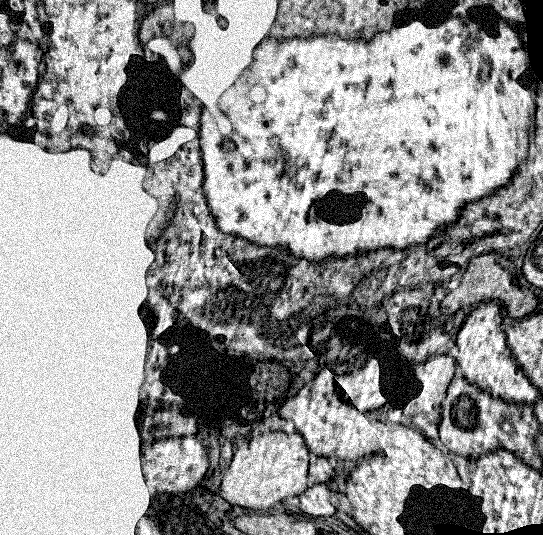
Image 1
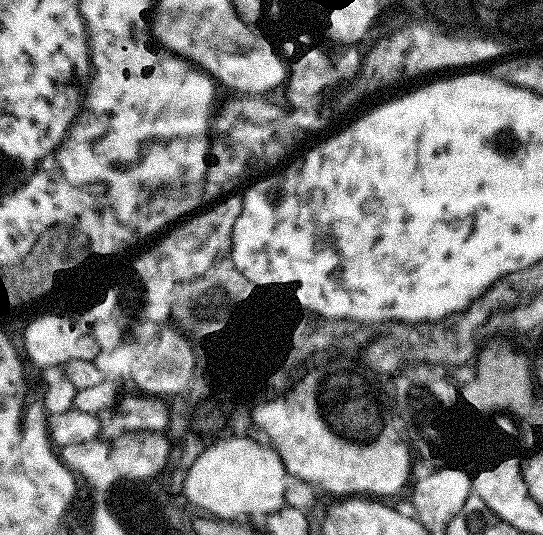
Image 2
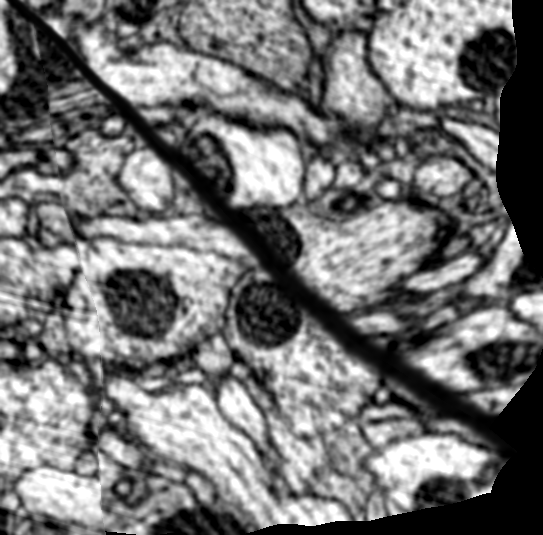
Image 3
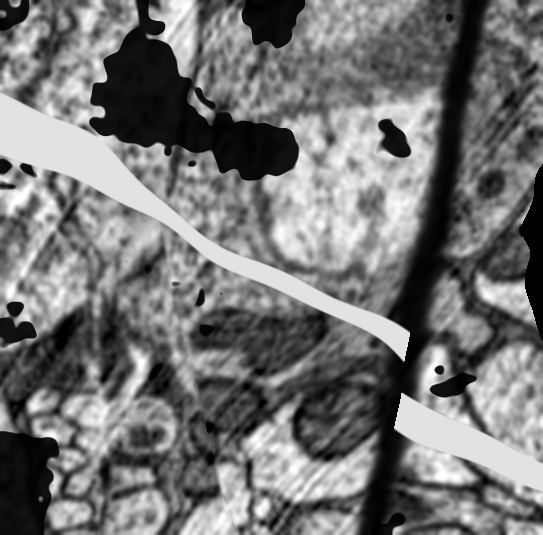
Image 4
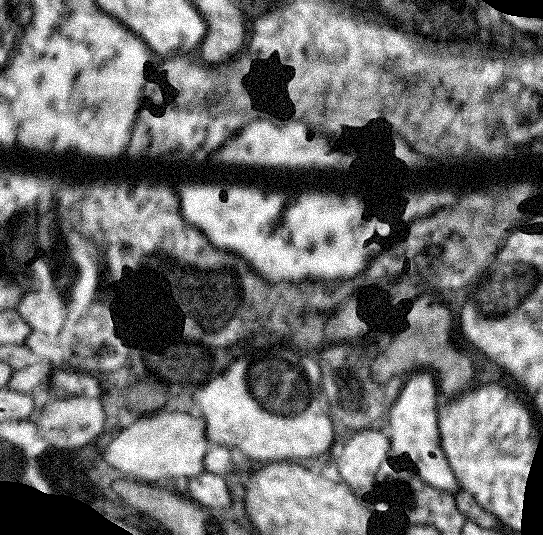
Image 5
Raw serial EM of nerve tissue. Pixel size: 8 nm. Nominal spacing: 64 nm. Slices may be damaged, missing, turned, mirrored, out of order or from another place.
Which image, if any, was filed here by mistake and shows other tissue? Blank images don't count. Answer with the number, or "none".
3

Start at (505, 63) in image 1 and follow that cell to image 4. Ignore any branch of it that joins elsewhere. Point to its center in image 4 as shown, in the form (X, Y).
(383, 173)

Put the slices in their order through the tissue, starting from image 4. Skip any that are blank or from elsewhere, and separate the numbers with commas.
4, 5, 1, 2

